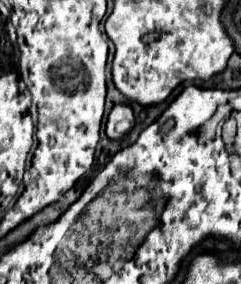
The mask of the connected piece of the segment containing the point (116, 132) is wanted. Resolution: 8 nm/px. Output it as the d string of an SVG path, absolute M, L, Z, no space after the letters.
M115 104L113 110L109 112L105 134L111 140L119 140L119 138L123 138L133 128L133 124L135 124L135 116L133 116L131 106L127 106L127 104Z

